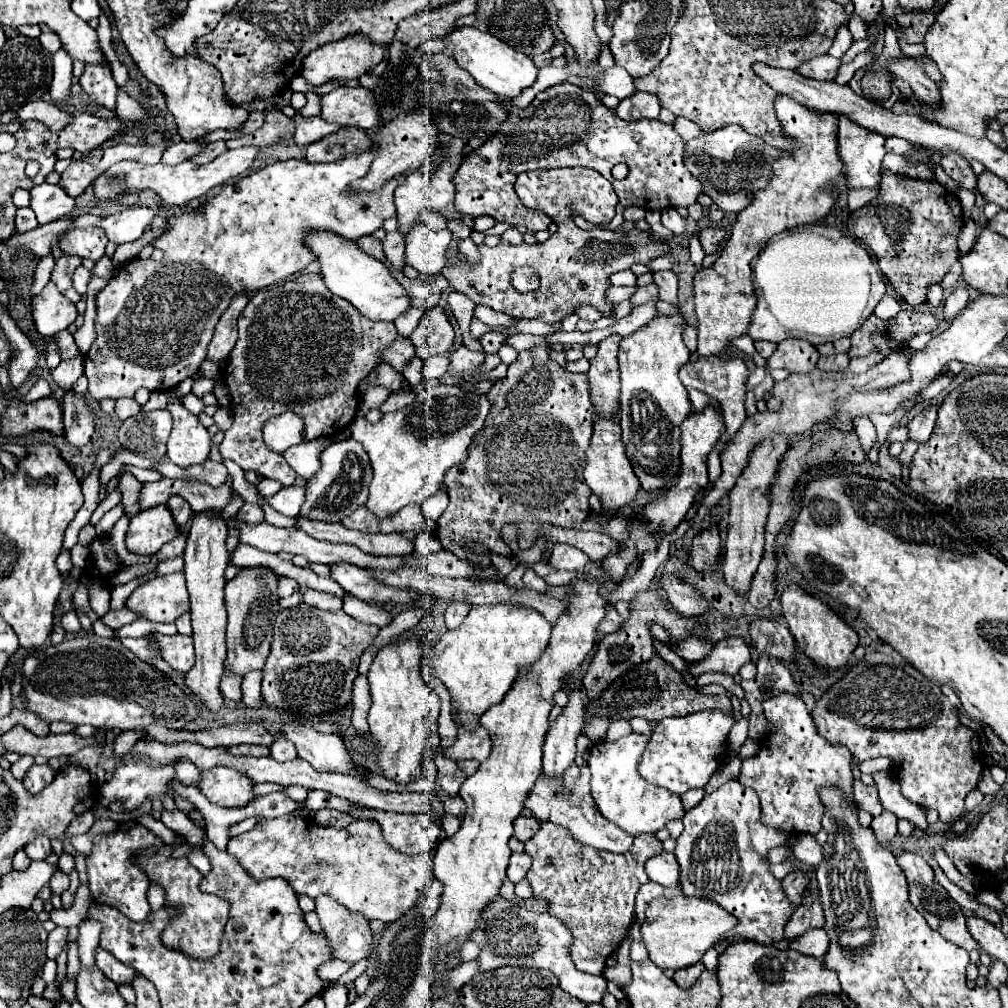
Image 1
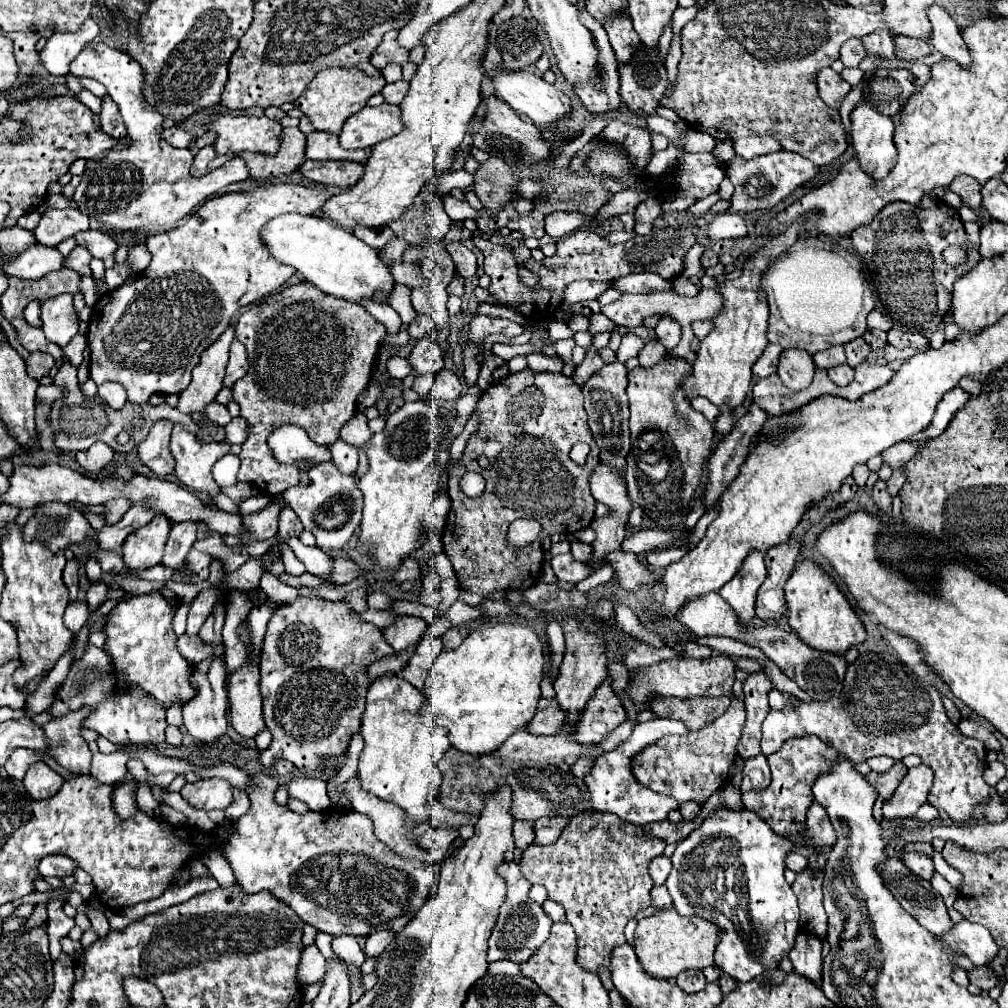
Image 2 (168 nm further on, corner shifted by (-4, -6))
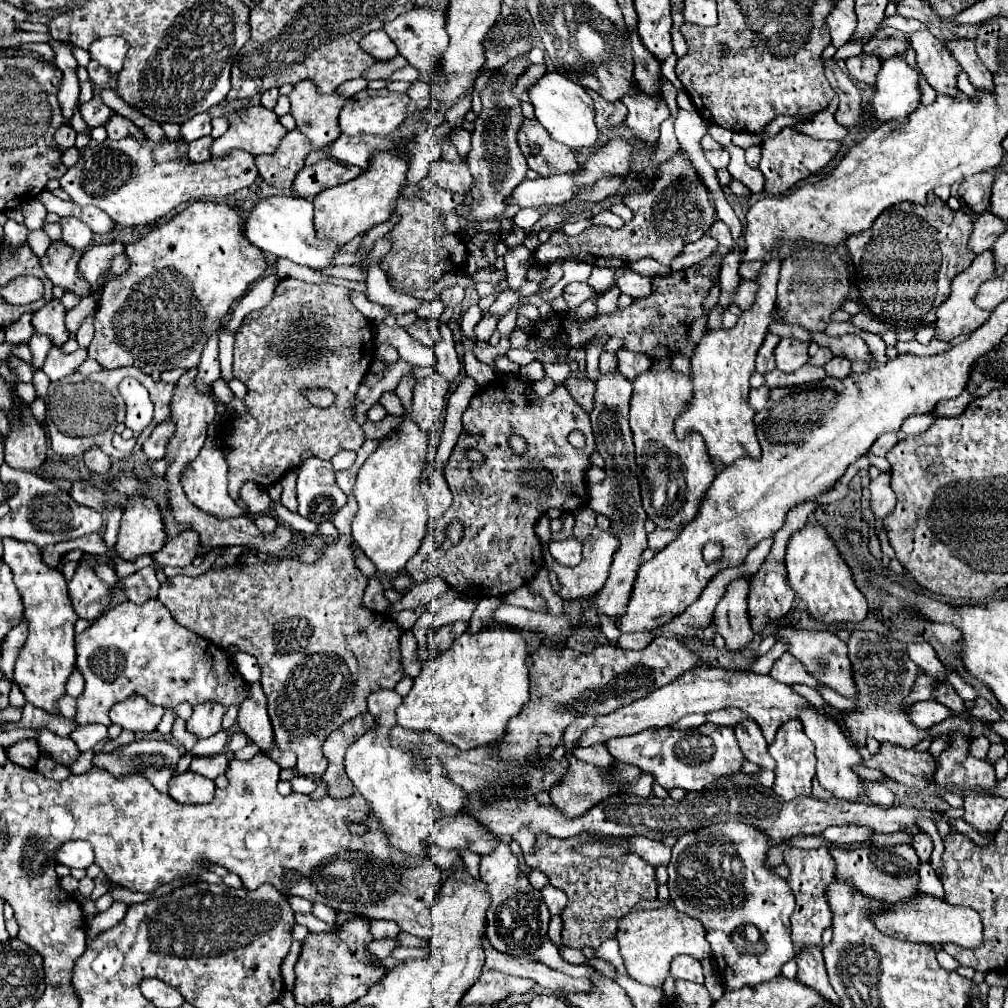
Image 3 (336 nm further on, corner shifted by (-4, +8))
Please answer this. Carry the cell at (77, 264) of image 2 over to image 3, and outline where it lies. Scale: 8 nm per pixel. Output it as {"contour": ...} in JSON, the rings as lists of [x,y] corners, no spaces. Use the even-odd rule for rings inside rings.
{"contour":[[[55,241],[49,245],[47,253],[41,257],[41,267],[45,275],[53,281],[53,285],[63,287],[65,291],[75,291],[77,295],[89,295],[89,283],[79,279],[79,261],[83,251],[69,247],[63,241]]]}

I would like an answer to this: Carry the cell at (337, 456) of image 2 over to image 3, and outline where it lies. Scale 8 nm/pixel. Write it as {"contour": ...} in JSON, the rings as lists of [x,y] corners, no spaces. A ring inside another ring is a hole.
{"contour":[[[341,449],[333,459],[331,459],[331,463],[333,463],[333,467],[335,467],[335,471],[343,471],[343,469],[347,469],[347,467],[351,467],[353,465],[353,461],[356,459],[355,451],[347,451],[347,449]]]}

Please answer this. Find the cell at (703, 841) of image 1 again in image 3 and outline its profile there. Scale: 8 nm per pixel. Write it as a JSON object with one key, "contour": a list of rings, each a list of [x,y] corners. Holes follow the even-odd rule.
{"contour":[[[717,823],[693,833],[685,833],[673,845],[671,861],[669,861],[669,893],[675,907],[691,917],[703,921],[707,929],[707,941],[711,943],[711,953],[719,967],[719,975],[723,977],[725,991],[741,989],[743,985],[757,985],[769,981],[781,973],[783,963],[793,959],[793,941],[791,941],[791,923],[789,917],[795,909],[795,897],[787,879],[779,877],[767,865],[767,851],[771,847],[771,839],[765,831],[739,823]]]}

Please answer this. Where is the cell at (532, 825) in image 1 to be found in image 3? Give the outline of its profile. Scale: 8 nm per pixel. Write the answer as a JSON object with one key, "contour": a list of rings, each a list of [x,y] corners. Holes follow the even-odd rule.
{"contour":[[[566,750],[566,757],[569,760],[569,765],[573,767],[571,769],[571,779],[569,783],[563,783],[559,785],[559,789],[551,789],[551,805],[565,817],[579,817],[583,815],[585,811],[589,811],[593,805],[597,805],[597,801],[613,795],[613,793],[619,793],[621,785],[627,783],[627,781],[633,781],[633,777],[639,777],[641,775],[641,769],[635,769],[633,765],[623,765],[623,763],[615,763],[615,775],[613,777],[603,777],[593,765],[587,765],[587,763],[581,763],[581,761],[575,761],[575,756]]]}

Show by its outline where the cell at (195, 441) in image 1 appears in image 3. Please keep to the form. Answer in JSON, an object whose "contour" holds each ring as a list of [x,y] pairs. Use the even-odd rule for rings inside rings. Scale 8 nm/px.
{"contour":[[[207,439],[205,441],[199,455],[181,473],[181,483],[183,483],[183,489],[187,493],[187,499],[193,505],[197,505],[199,509],[203,509],[205,513],[211,513],[211,515],[215,515],[219,519],[243,515],[243,509],[237,507],[237,503],[227,493],[227,461],[223,457],[219,439]]]}

